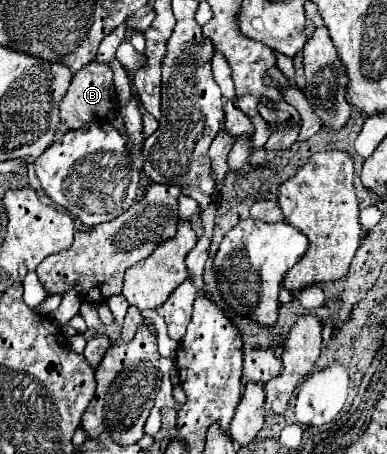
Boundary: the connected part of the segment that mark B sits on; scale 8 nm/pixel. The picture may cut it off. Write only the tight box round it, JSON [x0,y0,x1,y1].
[59,61,117,129]

